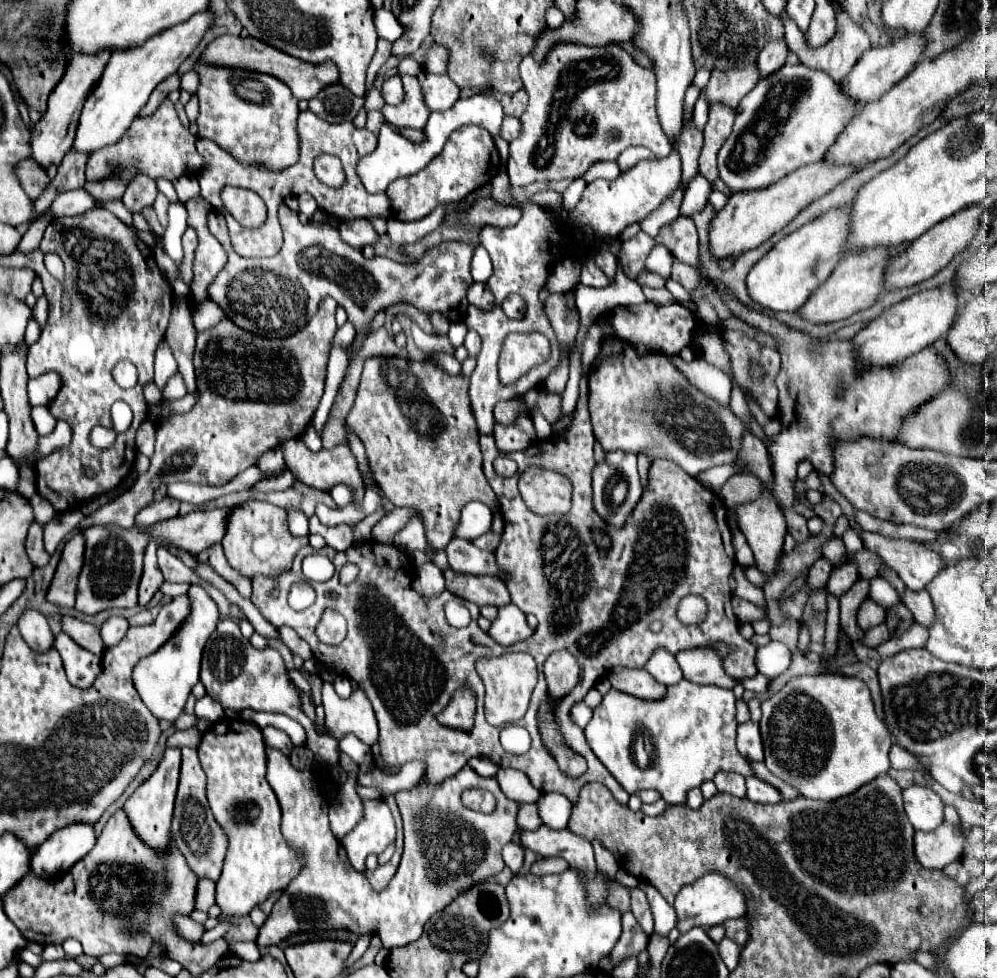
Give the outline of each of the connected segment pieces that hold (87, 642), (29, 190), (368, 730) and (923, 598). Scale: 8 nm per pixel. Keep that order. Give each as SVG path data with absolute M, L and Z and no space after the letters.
M67 615L61 617L61 621L63 621L63 631L65 631L79 647L95 653L97 657L103 655L105 643L103 643L103 639L101 639L101 635L99 635L99 629L97 629L95 625L85 623L85 621L79 621L79 619L75 619L75 617L67 617Z
M31 159L17 163L17 175L21 181L21 187L31 199L37 199L45 191L45 169L39 167L39 163L33 163Z
M323 683L323 707L327 735L341 741L345 735L359 737L365 745L375 745L379 737L371 701L357 687L351 699L339 699L331 683Z
M906 589L901 602L911 611L917 623L927 628L931 625L935 615L931 597L927 590L924 589L916 592Z

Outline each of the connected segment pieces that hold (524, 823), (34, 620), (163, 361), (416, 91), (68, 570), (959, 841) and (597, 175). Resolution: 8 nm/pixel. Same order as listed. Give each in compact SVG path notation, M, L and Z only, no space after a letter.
M523 803L521 805L521 809L519 809L519 819L517 819L517 823L519 823L519 827L521 829L537 829L537 827L541 827L543 825L543 821L541 821L541 817L539 817L539 809L537 809L537 805L527 805L527 803Z
M33 609L25 611L23 617L19 619L19 631L33 651L43 653L53 647L55 637L47 625L47 619L39 611L33 611Z
M163 339L159 343L159 349L157 349L157 355L155 355L155 385L159 387L159 391L163 391L167 379L171 375L177 373L177 361L167 345L167 341Z
M404 75L401 76L401 80L405 92L403 103L399 103L399 105L395 105L395 107L385 105L385 107L383 107L383 115L385 115L387 123L391 123L393 127L423 129L423 127L427 125L427 119L429 119L431 111L429 111L429 107L425 105L419 79L417 79L417 77Z
M73 535L61 553L61 561L57 565L53 583L49 587L47 599L61 607L75 607L75 593L77 593L77 579L83 567L83 553L85 553L85 539L83 535Z
M943 823L929 833L917 831L913 837L915 859L927 869L943 869L961 857L965 839L967 835L949 823Z
M615 161L611 163L593 163L589 169L587 169L587 175L583 175L583 179L587 183L595 181L595 179L615 179L619 177L619 167Z

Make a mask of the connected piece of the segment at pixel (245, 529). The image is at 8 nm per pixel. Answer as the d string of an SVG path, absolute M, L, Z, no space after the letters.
M251 501L237 505L227 523L227 533L223 539L225 557L231 567L241 571L247 577L267 575L279 577L287 567L291 567L293 557L309 541L307 537L293 537L287 529L287 511L263 501Z

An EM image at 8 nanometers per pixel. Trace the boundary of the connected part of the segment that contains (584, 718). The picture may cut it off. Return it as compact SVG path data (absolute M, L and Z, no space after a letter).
M581 701L581 703L577 703L573 709L571 709L571 717L573 717L573 721L579 725L579 727L585 727L589 721L591 721L591 715L593 715L593 711Z

